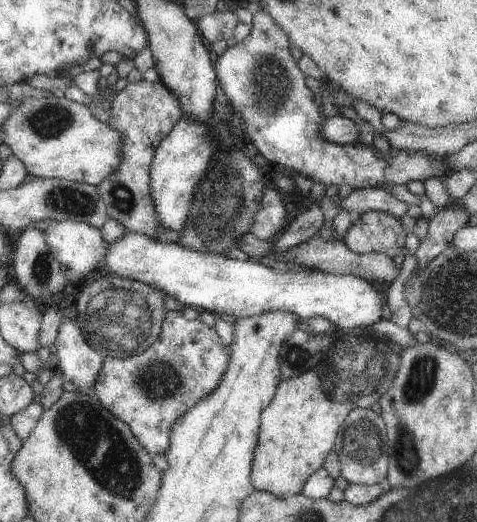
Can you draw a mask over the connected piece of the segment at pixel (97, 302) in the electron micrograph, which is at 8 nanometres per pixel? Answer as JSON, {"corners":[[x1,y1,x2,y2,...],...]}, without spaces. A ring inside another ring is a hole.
{"corners":[[109,274,109,276,94,276,82,284,80,293,73,300,72,310,74,320,80,326,81,333,85,335,85,341,92,346,100,356,127,356,131,351,143,351,157,339,159,326,163,319,163,292,155,286,143,284,137,280,129,280]]}

